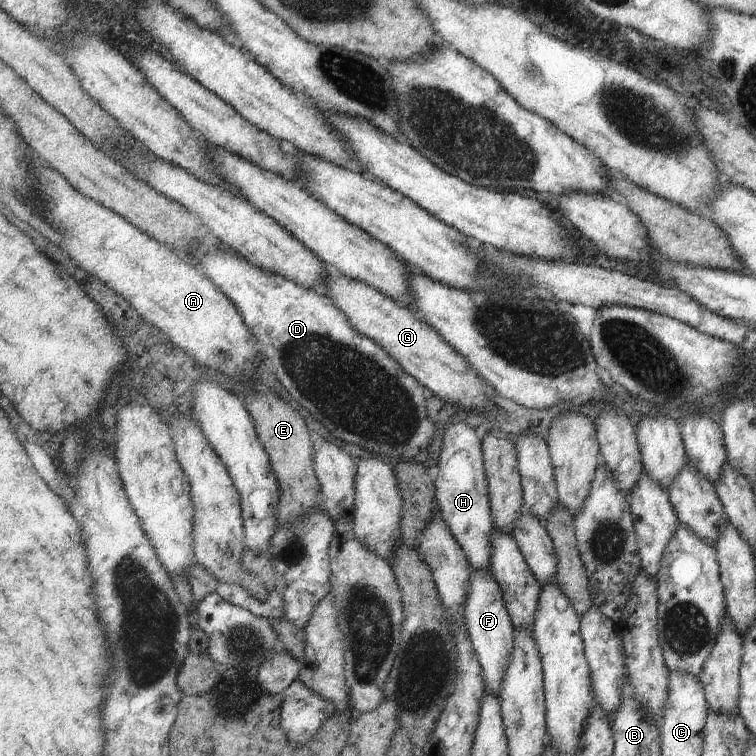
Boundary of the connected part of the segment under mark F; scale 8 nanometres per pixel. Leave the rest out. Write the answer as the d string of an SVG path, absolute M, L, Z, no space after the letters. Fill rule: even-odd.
M473 571L466 619L469 636L484 670L486 690L499 694L505 673L512 661L516 628L505 604L504 592L489 571Z

